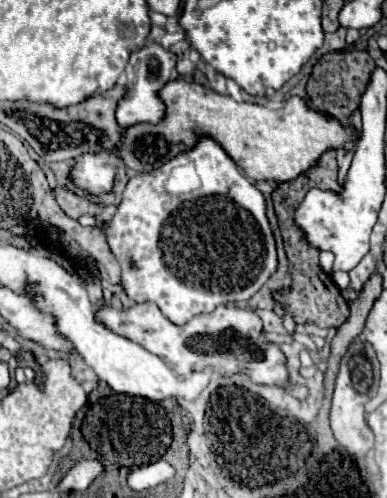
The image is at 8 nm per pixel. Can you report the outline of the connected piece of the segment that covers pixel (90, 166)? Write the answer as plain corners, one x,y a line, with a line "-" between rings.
104,148
98,152
86,152
74,158
74,166
68,174
74,186
86,190
90,196
100,198
102,194
112,192
116,182
116,164
120,156
114,152
106,152

